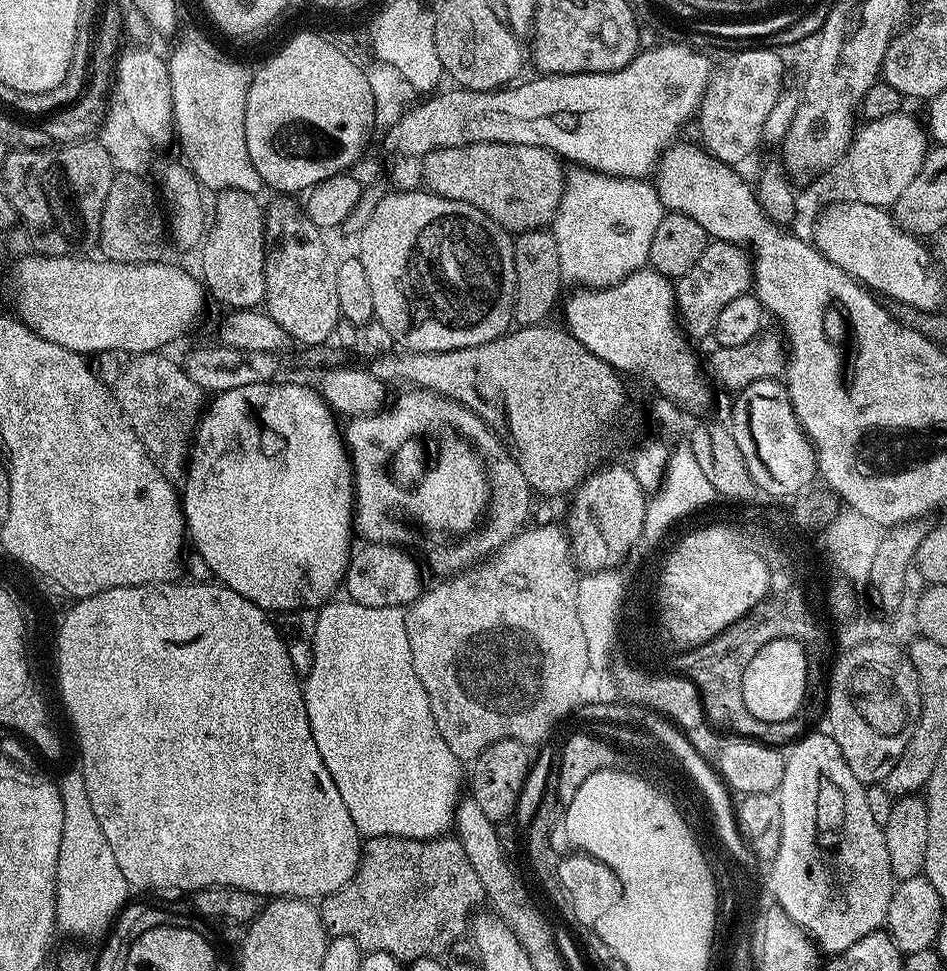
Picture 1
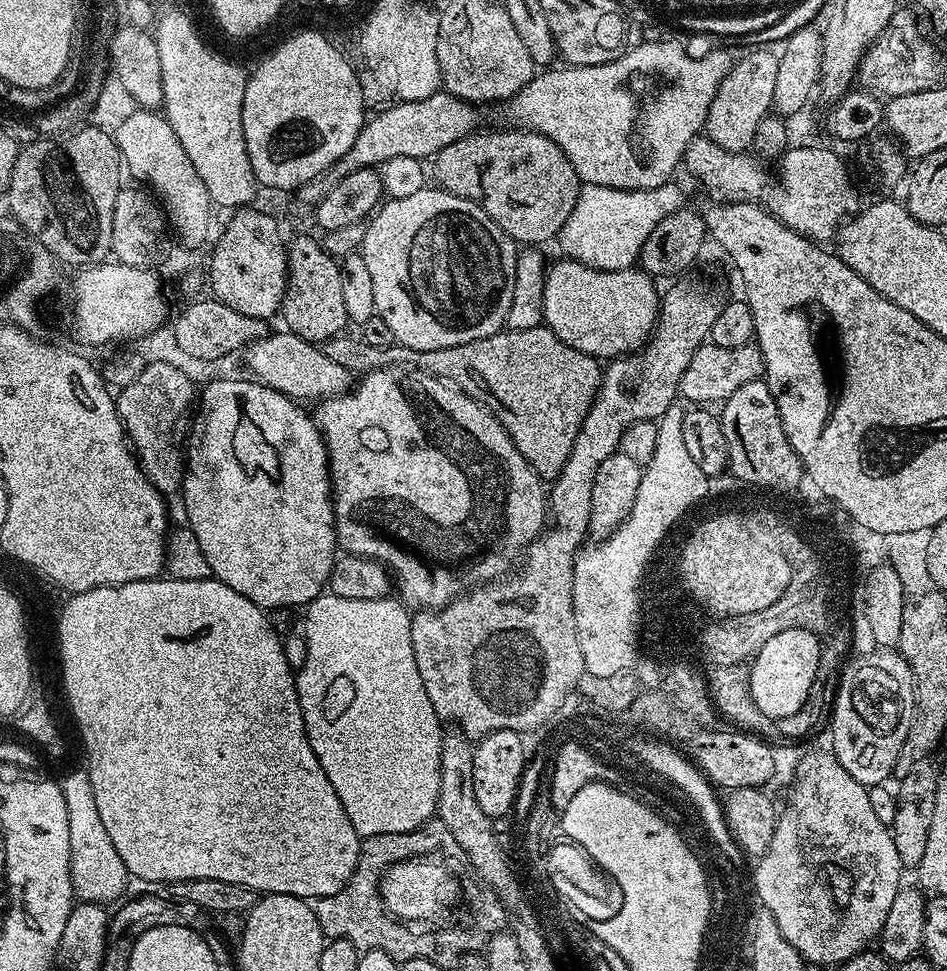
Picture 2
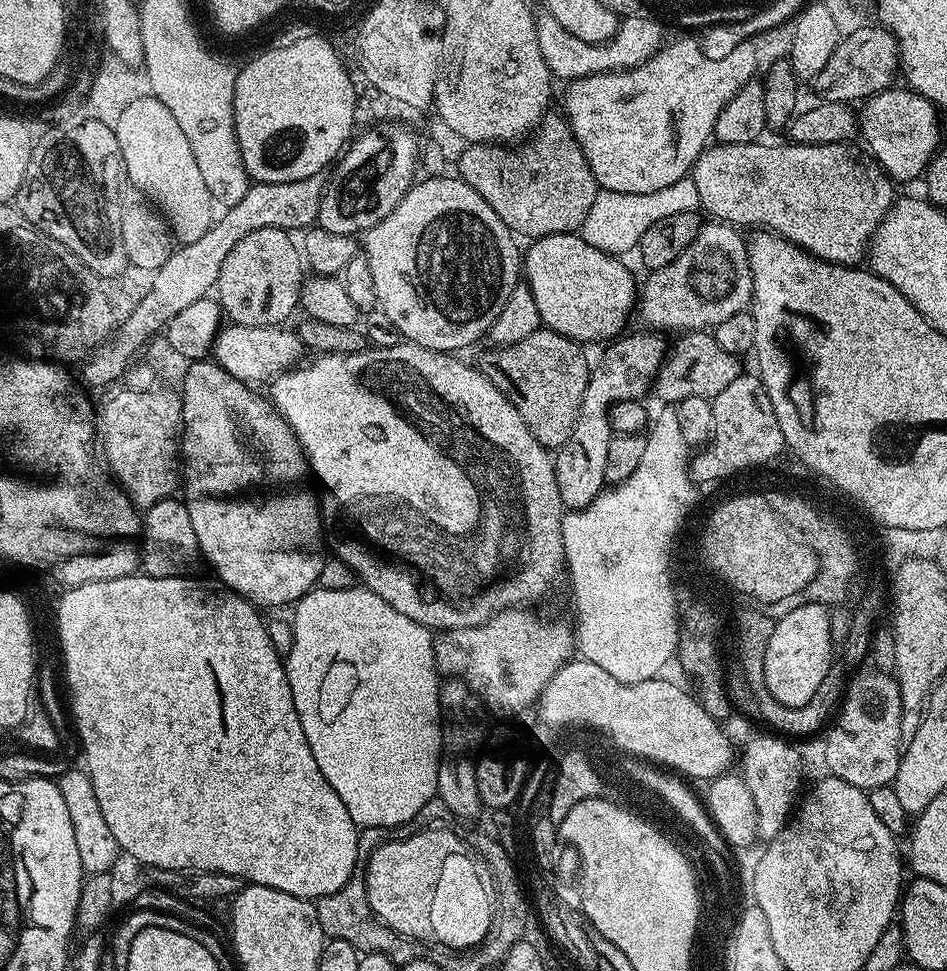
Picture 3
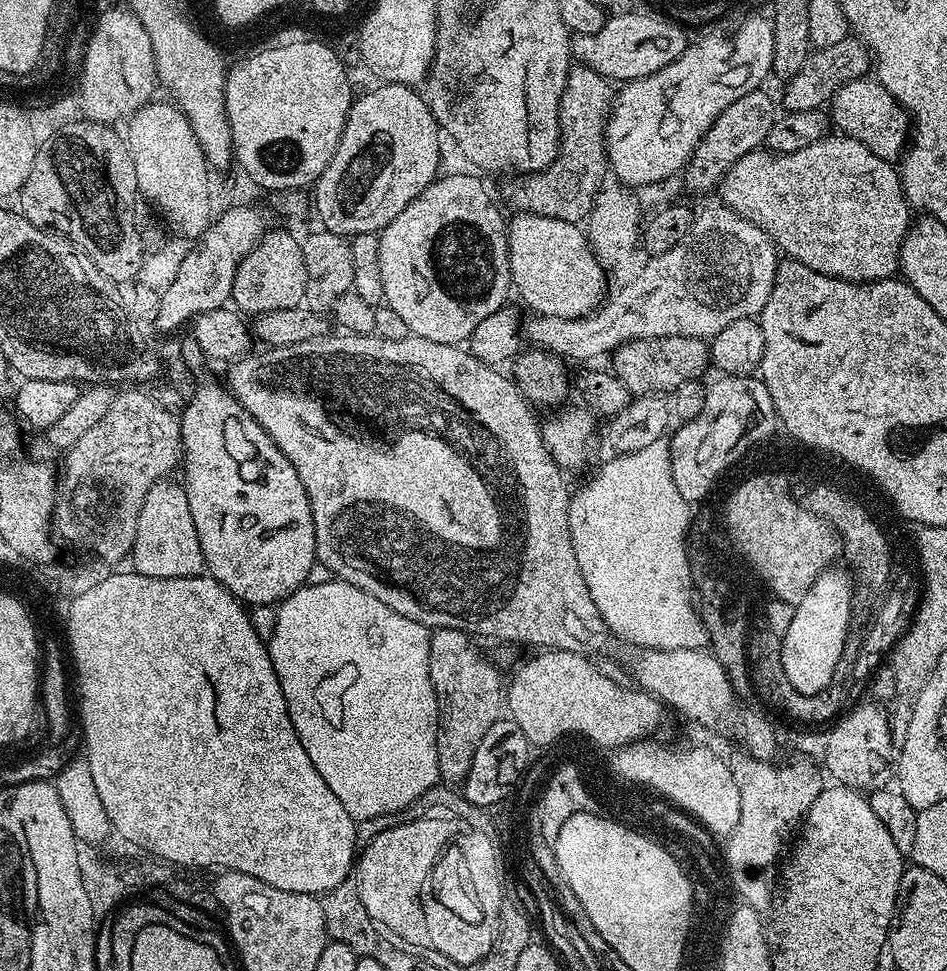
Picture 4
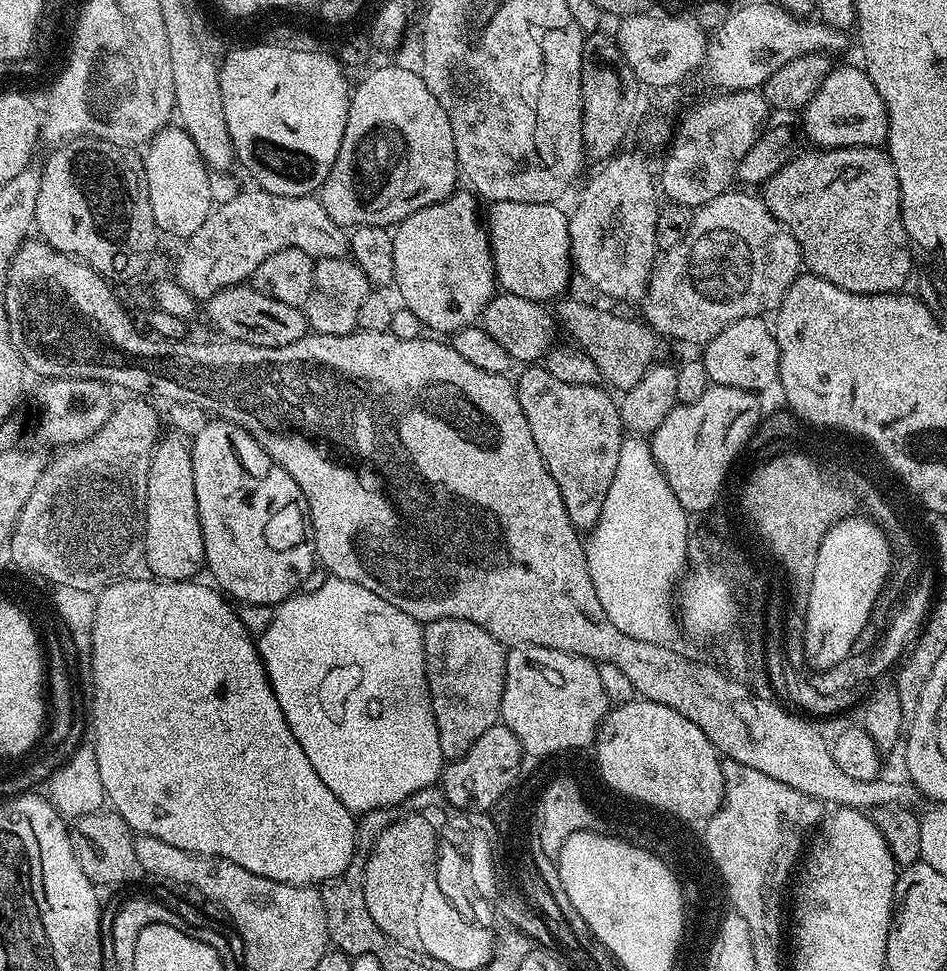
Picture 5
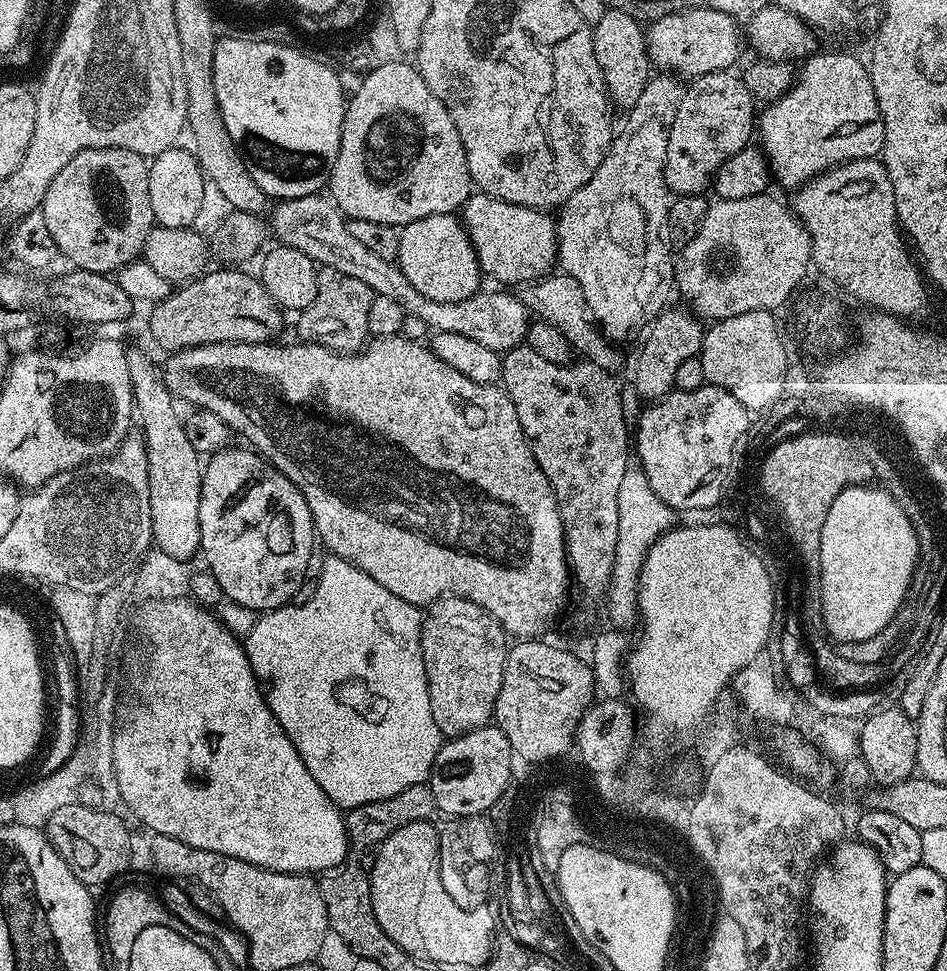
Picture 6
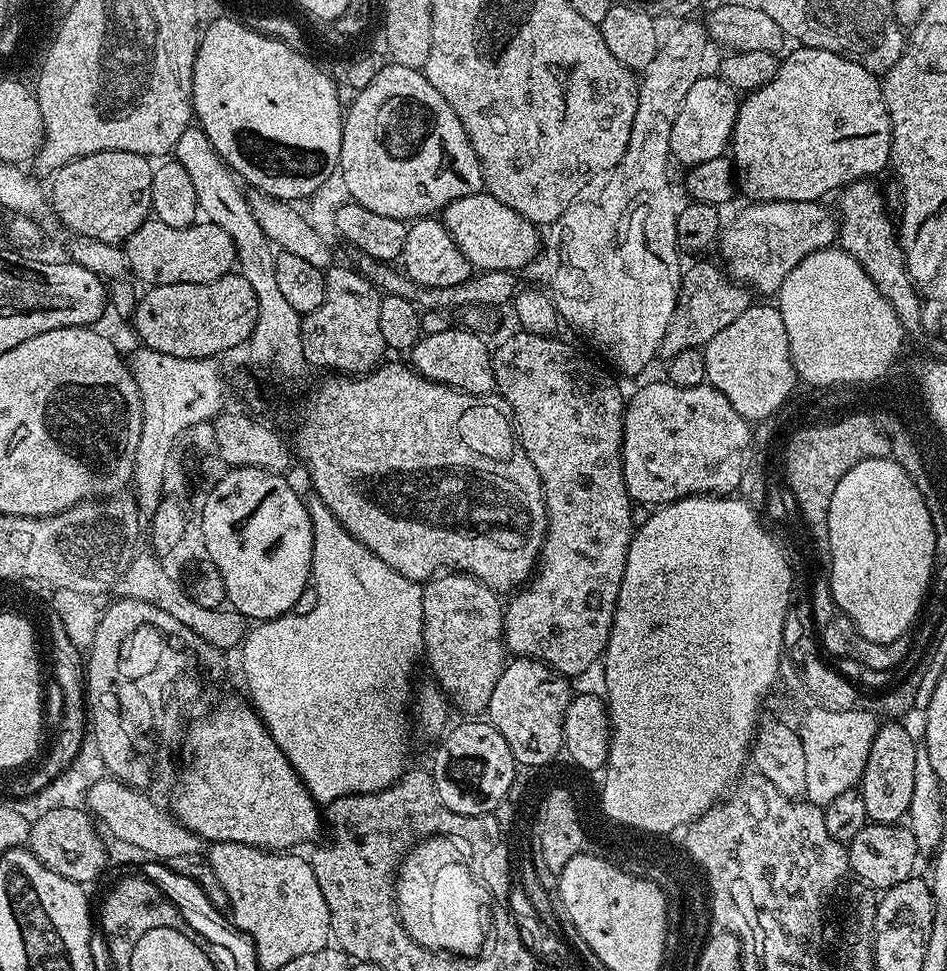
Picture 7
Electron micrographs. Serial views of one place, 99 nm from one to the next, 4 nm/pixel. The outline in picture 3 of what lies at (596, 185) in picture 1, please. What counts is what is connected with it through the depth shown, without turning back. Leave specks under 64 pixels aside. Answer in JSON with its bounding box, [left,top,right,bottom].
[579,175,700,254]

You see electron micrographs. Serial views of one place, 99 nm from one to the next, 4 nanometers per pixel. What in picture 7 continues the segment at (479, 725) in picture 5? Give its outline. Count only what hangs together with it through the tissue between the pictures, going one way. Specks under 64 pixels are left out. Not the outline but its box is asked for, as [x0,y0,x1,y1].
[422,570,506,714]

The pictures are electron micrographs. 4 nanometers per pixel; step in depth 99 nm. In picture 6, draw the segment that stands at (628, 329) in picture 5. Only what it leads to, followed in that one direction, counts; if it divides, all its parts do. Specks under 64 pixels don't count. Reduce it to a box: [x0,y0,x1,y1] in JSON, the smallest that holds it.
[514,274,620,373]

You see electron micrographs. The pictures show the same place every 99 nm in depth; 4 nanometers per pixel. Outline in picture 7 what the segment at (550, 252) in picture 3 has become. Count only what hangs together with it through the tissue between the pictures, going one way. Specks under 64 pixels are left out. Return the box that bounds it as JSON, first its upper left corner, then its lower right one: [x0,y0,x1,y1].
[442,190,540,273]

